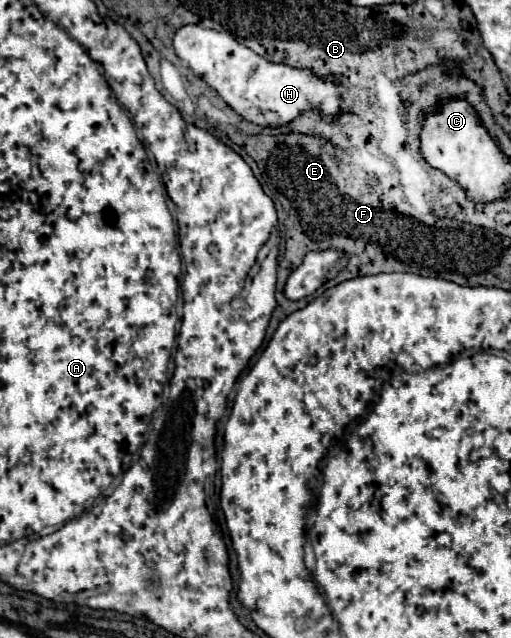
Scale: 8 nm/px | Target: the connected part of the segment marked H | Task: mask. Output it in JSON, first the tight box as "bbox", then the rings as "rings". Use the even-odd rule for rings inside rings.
{"bbox":[173,25,347,127],"rings":[[[199,25],[181,27],[173,37],[173,47],[179,59],[185,61],[191,71],[199,75],[209,87],[213,87],[233,111],[237,111],[247,121],[263,127],[285,125],[311,107],[333,117],[339,113],[341,95],[347,91],[333,79],[325,81],[311,75],[311,71],[291,69],[287,65],[271,65],[251,49],[239,45],[227,33],[205,29]]]}

